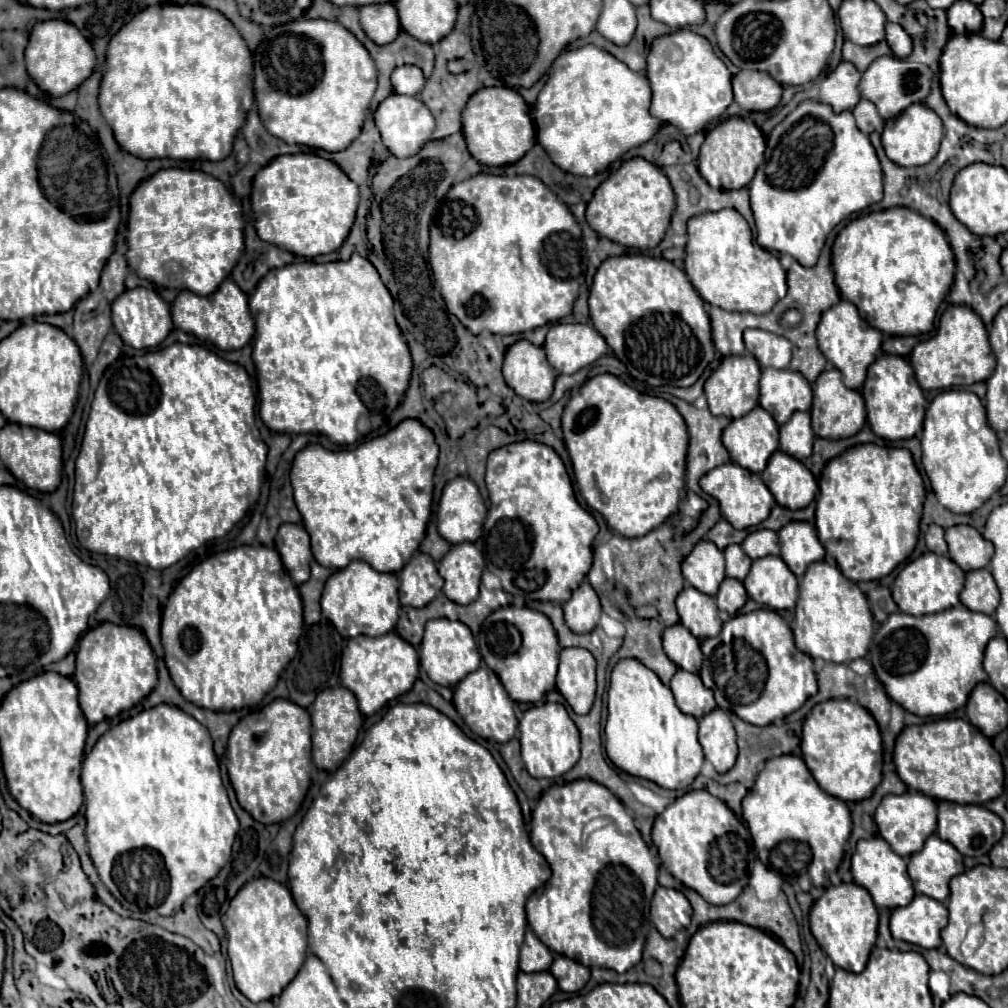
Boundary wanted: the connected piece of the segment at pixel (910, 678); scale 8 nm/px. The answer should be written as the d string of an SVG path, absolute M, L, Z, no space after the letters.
M962 604L926 616L910 616L904 612L894 612L888 616L886 624L878 626L872 638L868 660L872 662L874 674L884 686L886 694L890 694L892 702L900 704L904 710L916 716L944 716L948 712L962 708L966 704L966 698L970 696L970 690L974 690L978 682L988 680L986 672L982 670L982 654L986 644L996 636L998 628L992 616L982 612L972 612Z

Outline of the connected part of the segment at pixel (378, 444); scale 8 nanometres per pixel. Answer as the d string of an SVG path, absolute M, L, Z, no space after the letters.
M404 420L400 426L396 426L394 430L390 430L386 436L372 438L372 440L368 440L368 442L356 446L356 448L348 448L348 450L340 450L340 452L330 452L330 450L326 450L326 448L322 448L318 444L312 444L312 446L304 448L302 452L298 452L296 458L294 458L294 464L292 464L290 480L292 480L292 486L294 486L296 506L298 506L300 514L302 514L302 520L304 520L304 528L310 534L310 544L312 544L314 558L322 566L336 568L336 570L346 568L354 558L362 558L364 562L370 562L370 566L374 566L374 570L378 570L378 572L398 572L398 570L402 570L402 566L406 566L406 562L412 558L412 554L420 548L420 542L422 542L424 532L426 532L426 524L428 524L432 515L432 490L434 490L432 476L434 476L436 462L438 462L438 446L434 442L434 436L418 420Z

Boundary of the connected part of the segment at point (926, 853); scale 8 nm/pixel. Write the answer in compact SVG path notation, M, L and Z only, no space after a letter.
M936 834L926 840L920 852L908 858L908 874L916 894L926 894L938 902L944 902L950 896L948 882L962 872L962 854Z

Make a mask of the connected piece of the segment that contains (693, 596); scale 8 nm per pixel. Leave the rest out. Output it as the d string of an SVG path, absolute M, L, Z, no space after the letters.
M686 586L682 594L676 598L680 622L698 638L712 638L714 634L720 634L722 620L716 606L716 600L712 596L706 596L692 586Z

